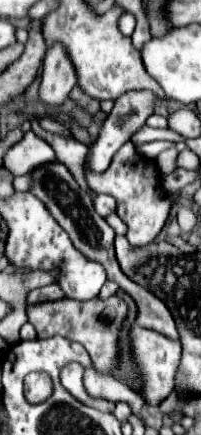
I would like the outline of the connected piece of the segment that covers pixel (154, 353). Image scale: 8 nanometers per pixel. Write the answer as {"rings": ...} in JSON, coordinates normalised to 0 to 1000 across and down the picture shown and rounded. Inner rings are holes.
{"rings":[[[662,749],[652,782],[662,782],[662,818],[672,818],[672,832],[692,837],[701,874],[721,887],[711,892],[721,924],[731,929],[801,929],[871,887],[871,860],[881,860],[891,828],[900,828],[900,786],[861,786],[821,772],[791,772],[791,763],[721,759],[701,749]]]}

